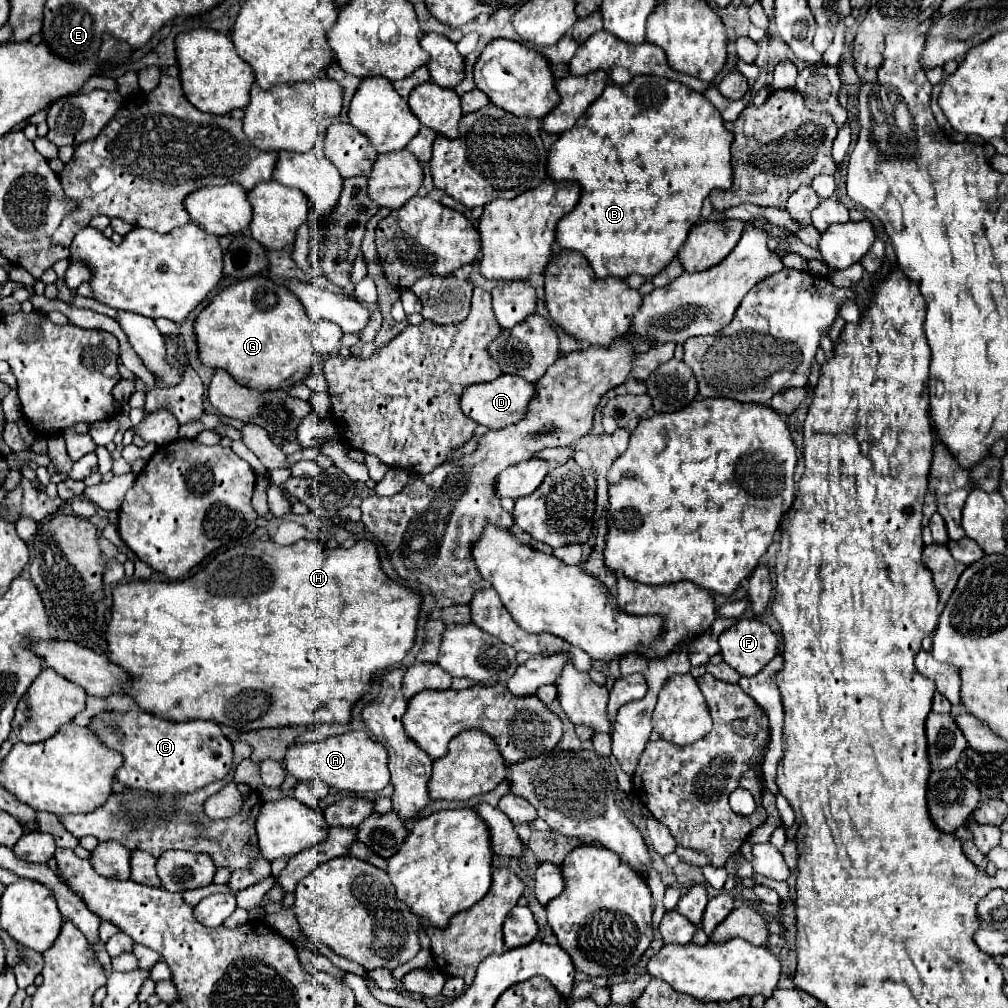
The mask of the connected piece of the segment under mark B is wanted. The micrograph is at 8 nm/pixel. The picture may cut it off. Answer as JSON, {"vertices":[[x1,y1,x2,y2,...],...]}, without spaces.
{"vertices":[[635,76,627,86,615,86,609,84,603,94,585,110,585,114,575,122,573,128,565,130,559,140,553,144,549,152,549,176,553,180,575,180,581,186,581,200,577,206,565,214,557,226,557,244,559,248,569,248,569,250,579,250,585,254,589,260,591,268,595,270,597,276,617,276,617,278,627,278,631,274,639,274,645,278,651,278,659,274,679,252,683,246,689,230,697,224,699,220,699,210,703,206,703,200,709,196,713,188,731,188,733,184,733,170,731,170,731,144,733,144,733,134,723,126,719,110,707,102,703,94,697,94,695,90,687,88,685,84,661,76]]}

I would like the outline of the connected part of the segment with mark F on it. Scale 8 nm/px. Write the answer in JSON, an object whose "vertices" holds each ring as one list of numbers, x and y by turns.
{"vertices":[[741,618,719,636,723,660,741,676,753,676,777,656,777,636,759,622]]}

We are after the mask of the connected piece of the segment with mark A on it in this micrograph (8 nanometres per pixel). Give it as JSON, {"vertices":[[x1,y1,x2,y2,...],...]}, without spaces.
{"vertices":[[347,732,315,744,295,744,287,750,285,770,301,782,321,778,339,792,381,792,389,784,385,748,367,732]]}

